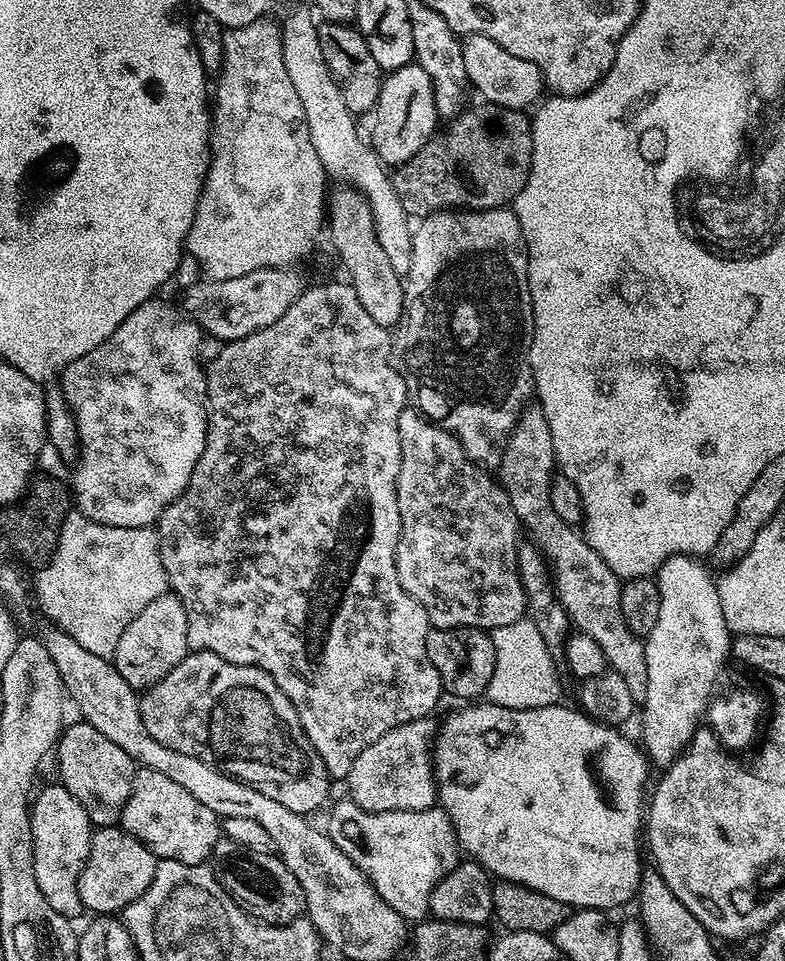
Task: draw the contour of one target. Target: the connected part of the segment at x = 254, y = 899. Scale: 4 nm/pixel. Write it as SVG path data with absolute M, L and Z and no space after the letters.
M222 838L214 846L210 867L217 882L230 893L232 899L263 924L289 924L305 915L304 895L302 886L298 886L298 878L294 878L280 857L271 851L246 850L246 846L238 846L238 842Z

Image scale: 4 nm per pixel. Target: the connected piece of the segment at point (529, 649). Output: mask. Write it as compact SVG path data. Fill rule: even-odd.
M525 618L510 626L491 629L490 635L496 648L494 674L486 693L491 703L507 708L541 708L561 699L557 665L531 619Z

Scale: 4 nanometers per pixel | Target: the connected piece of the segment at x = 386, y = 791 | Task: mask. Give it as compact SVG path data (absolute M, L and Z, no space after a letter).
M425 718L406 722L378 738L378 742L370 742L358 758L354 758L354 766L350 766L350 774L346 777L349 784L347 799L352 800L367 812L397 812L398 810L426 810L437 803L436 777L434 775L434 737L438 731L435 719Z

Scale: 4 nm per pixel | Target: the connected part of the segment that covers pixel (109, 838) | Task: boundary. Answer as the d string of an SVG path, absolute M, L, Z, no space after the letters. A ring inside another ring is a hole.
M119 826L96 828L90 842L90 854L78 874L78 898L92 914L120 914L154 882L158 857L138 838Z

